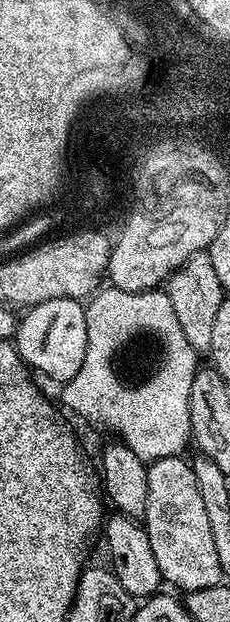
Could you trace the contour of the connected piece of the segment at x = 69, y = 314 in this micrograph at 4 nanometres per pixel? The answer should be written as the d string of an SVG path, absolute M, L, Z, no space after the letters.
M52 299L37 303L28 310L26 323L20 332L20 350L23 358L34 372L42 371L57 385L64 385L76 377L83 365L87 353L87 317L86 308L75 299Z

